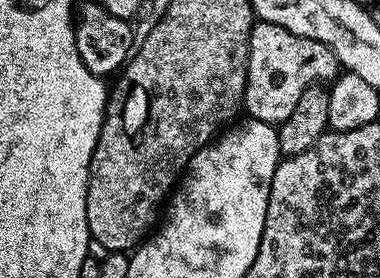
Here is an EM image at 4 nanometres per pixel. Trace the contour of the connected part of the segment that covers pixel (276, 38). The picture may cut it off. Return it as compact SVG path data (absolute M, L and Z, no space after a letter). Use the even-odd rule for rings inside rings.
M253 22L248 42L243 110L249 111L247 114L251 118L278 125L290 117L294 105L298 105L298 97L302 97L306 89L335 80L341 71L339 61L326 45L310 37L298 37L290 33L290 29L282 29L282 25Z

